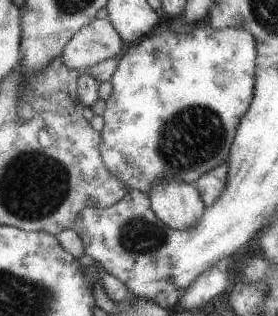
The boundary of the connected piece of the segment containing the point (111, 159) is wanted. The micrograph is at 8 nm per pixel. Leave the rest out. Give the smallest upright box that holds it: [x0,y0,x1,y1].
[101,21,257,194]

